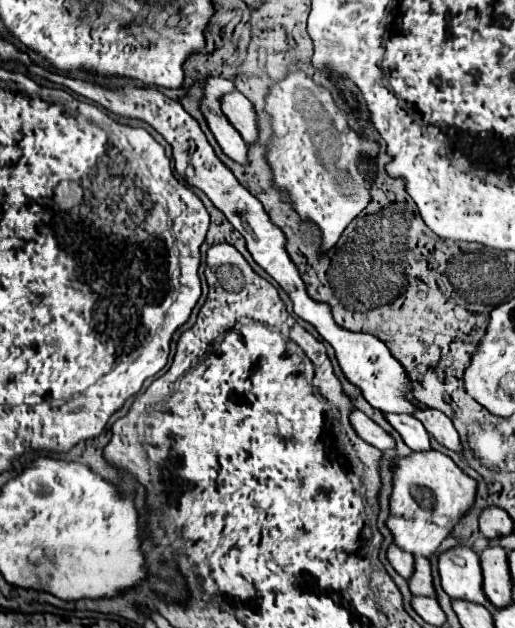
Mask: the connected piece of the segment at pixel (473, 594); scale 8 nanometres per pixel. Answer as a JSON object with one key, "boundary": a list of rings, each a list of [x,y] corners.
{"boundary":[[[466,546],[452,548],[452,550],[448,550],[448,552],[444,552],[440,556],[440,566],[438,568],[440,568],[440,578],[442,578],[442,588],[450,598],[454,598],[454,600],[470,600],[474,604],[486,604],[486,608],[490,608],[492,612],[498,610],[482,594],[482,568],[480,568],[480,558],[478,558],[476,552],[472,552]]]}

